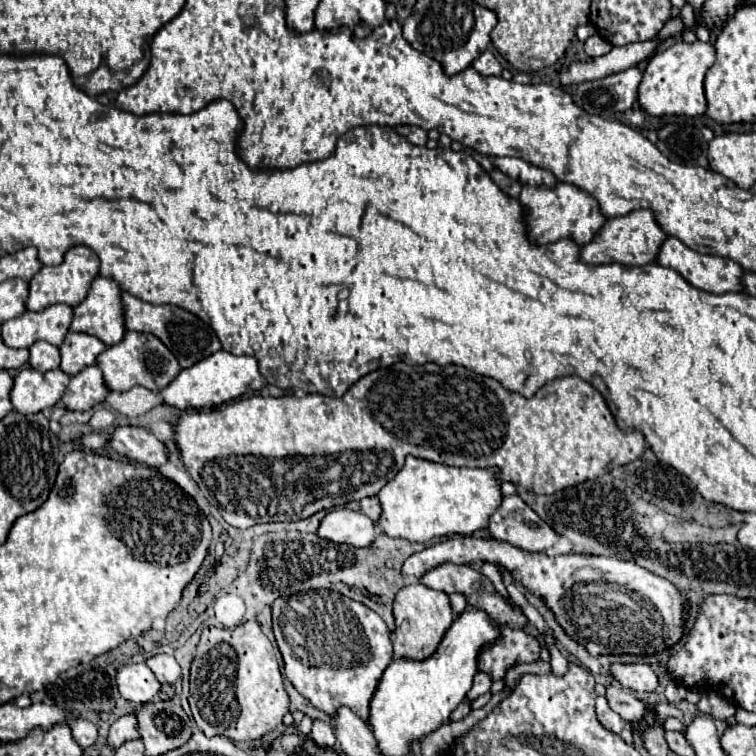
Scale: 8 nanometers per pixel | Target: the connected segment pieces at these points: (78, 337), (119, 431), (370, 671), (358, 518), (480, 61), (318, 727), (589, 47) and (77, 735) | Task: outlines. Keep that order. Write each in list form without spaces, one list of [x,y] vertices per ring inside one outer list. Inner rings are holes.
[[[67,333],[61,351],[59,369],[67,375],[77,375],[83,367],[95,365],[95,357],[105,349],[105,343],[87,333]]]
[[[117,427],[111,435],[109,447],[129,461],[151,467],[159,467],[169,461],[167,445],[145,427]]]
[[[319,589],[319,591],[301,591],[293,595],[281,595],[273,603],[273,633],[283,655],[285,677],[291,685],[309,699],[317,709],[327,715],[335,715],[339,705],[347,705],[357,717],[367,721],[369,717],[369,699],[385,671],[393,661],[391,633],[385,621],[359,601],[351,601],[341,593]]]
[[[333,509],[319,523],[317,535],[335,543],[347,543],[353,547],[367,547],[375,539],[375,523],[361,511]]]
[[[491,51],[481,53],[475,61],[473,61],[475,71],[479,71],[481,75],[501,75],[501,65],[495,59],[495,55]]]
[[[315,719],[313,721],[313,731],[311,731],[311,737],[319,743],[319,745],[333,745],[335,743],[335,733],[333,733],[333,727],[321,719]]]
[[[593,35],[593,37],[589,37],[589,39],[583,43],[583,47],[585,47],[585,53],[587,53],[589,57],[599,57],[599,55],[605,55],[605,53],[611,49],[611,43],[605,41],[605,39],[601,39],[599,35]]]
[[[79,719],[79,721],[71,721],[71,733],[73,733],[73,739],[77,741],[77,745],[81,749],[87,749],[89,745],[95,743],[97,739],[97,727],[87,721],[87,719]]]

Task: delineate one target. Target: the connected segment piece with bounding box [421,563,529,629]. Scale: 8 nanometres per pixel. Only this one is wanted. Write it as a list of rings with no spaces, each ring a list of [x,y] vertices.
[[[443,563],[443,565],[439,565],[439,567],[435,567],[435,569],[431,569],[429,573],[425,573],[423,577],[421,577],[421,583],[423,585],[427,585],[427,587],[431,587],[431,589],[437,589],[437,591],[443,591],[443,593],[461,593],[465,599],[467,599],[467,607],[471,607],[471,609],[483,609],[489,617],[495,617],[495,621],[499,621],[501,625],[507,625],[507,627],[511,627],[511,629],[523,629],[527,623],[529,623],[529,619],[527,619],[527,615],[523,613],[523,609],[517,605],[517,609],[515,609],[515,605],[509,601],[509,599],[505,599],[503,595],[499,595],[497,591],[495,591],[495,587],[493,587],[493,583],[483,575],[483,573],[479,573],[477,569],[473,569],[471,565],[455,565],[455,563]]]

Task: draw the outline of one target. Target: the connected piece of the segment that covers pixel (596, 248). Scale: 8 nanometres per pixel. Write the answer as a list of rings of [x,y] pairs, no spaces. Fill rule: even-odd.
[[[631,211],[629,215],[607,219],[591,243],[579,247],[579,259],[583,263],[601,265],[601,263],[623,263],[623,265],[647,265],[657,259],[659,247],[667,235],[657,225],[651,211]]]

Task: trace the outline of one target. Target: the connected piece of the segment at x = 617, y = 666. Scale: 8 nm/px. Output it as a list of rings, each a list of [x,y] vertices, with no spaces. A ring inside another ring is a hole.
[[[613,663],[611,675],[631,691],[655,691],[659,685],[655,671],[645,663]]]

